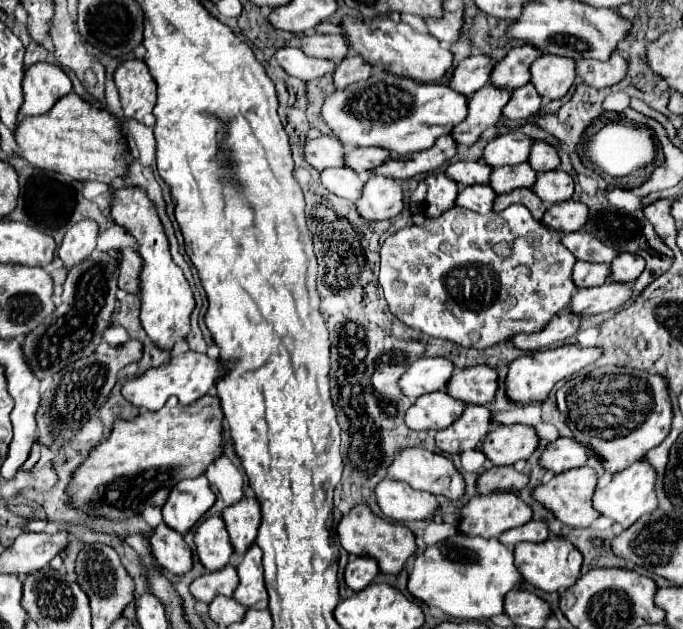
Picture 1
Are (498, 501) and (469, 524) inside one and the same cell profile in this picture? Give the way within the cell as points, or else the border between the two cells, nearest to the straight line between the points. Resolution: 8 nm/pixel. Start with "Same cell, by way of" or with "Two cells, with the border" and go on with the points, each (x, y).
Same cell, by way of (477, 510)

